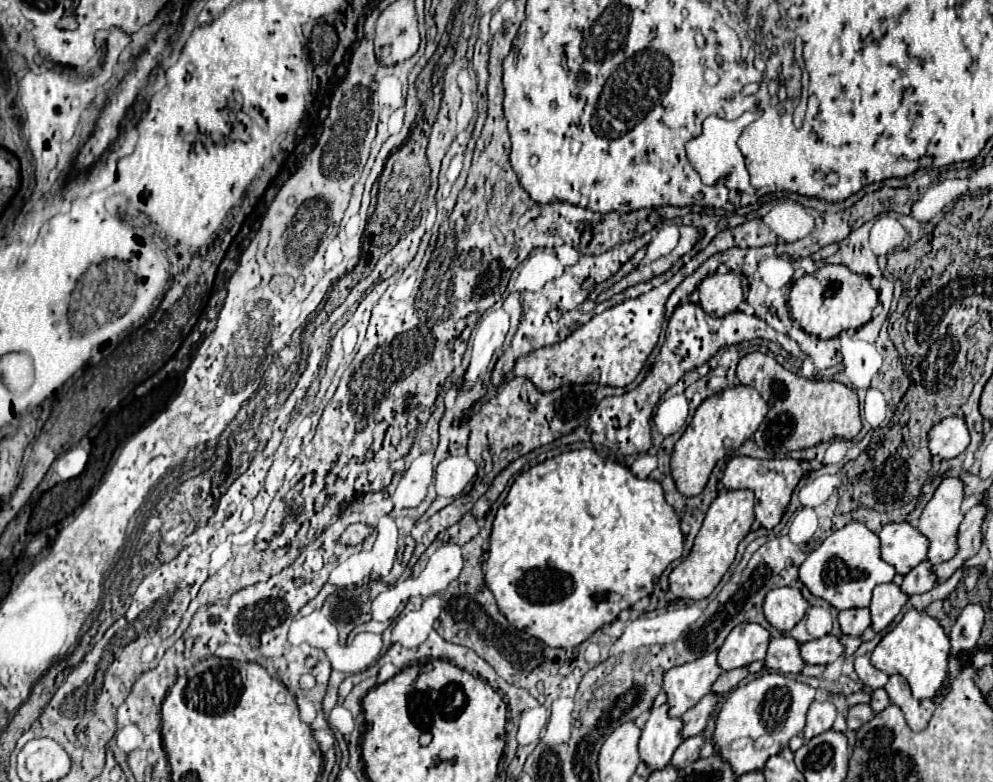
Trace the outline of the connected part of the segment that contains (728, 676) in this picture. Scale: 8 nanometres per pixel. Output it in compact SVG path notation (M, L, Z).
M737 667L737 669L731 669L731 671L725 671L713 685L713 693L717 695L725 695L729 693L731 689L735 689L745 677L749 675L747 667Z

